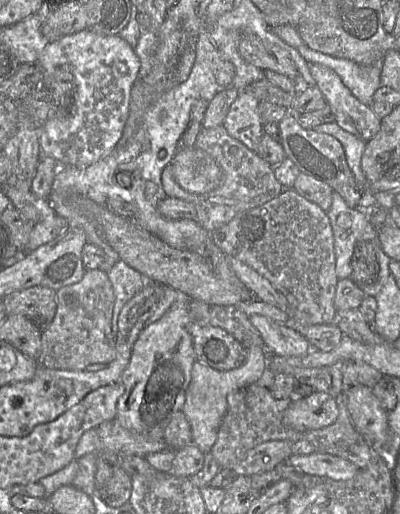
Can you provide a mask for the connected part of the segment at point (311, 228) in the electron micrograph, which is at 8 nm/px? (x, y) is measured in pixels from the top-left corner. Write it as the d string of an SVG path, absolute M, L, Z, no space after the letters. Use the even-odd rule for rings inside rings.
M284 188L277 197L238 213L231 221L210 233L224 254L255 269L286 296L291 327L301 335L305 337L309 326L335 323L334 297L339 278L335 270L334 235L327 213L317 204L301 196L294 188Z

